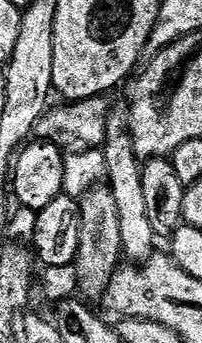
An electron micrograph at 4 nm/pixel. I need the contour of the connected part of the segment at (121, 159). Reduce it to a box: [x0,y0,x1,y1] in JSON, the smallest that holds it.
[100,107,156,264]

